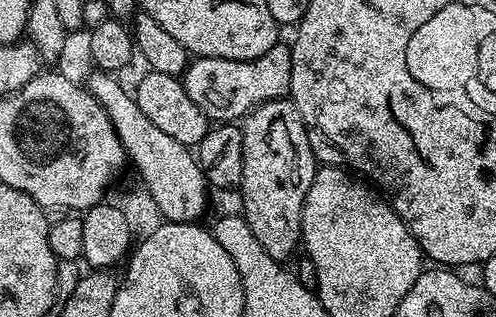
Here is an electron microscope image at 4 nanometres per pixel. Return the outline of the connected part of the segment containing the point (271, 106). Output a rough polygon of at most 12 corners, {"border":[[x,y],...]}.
{"border":[[287,98],[242,119],[243,217],[270,257],[301,246],[318,160]]}

